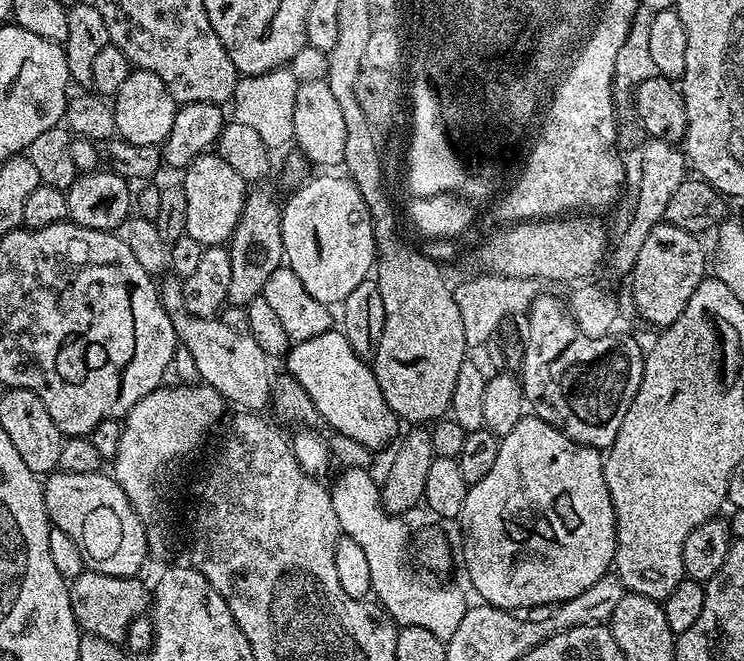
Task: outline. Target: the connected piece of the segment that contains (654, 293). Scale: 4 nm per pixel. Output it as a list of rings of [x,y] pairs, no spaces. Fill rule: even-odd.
[[[661,222],[650,230],[649,237],[639,251],[630,275],[632,282],[632,304],[636,312],[656,330],[671,326],[686,310],[690,294],[706,279],[704,272],[704,248],[700,245],[701,237],[684,229],[679,229],[667,222]]]

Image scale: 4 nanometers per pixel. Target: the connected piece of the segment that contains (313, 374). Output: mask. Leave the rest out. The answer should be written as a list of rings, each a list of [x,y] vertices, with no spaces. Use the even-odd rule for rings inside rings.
[[[333,330],[318,334],[318,338],[293,343],[289,347],[286,363],[287,375],[294,377],[304,387],[306,394],[310,394],[317,417],[325,420],[333,433],[346,434],[346,438],[354,438],[354,442],[362,442],[362,446],[373,450],[393,443],[398,418],[390,410],[386,398],[382,398],[382,390],[378,386],[378,378],[372,373],[371,363],[354,354],[343,331]]]

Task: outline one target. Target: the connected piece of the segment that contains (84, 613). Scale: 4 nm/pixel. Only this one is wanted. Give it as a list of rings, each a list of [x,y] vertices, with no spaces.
[[[86,570],[69,583],[68,593],[70,594],[70,610],[74,610],[77,626],[85,633],[98,638],[106,638],[106,642],[114,642],[118,645],[123,645],[127,641],[130,622],[134,622],[134,618],[145,615],[150,608],[149,589],[148,592],[144,589],[144,584],[140,578],[131,576],[111,576],[110,574]]]

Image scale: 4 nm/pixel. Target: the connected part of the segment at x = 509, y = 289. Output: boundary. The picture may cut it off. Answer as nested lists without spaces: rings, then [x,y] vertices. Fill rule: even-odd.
[[[487,273],[476,274],[476,277],[455,285],[452,292],[461,315],[465,345],[472,349],[486,343],[508,316],[527,313],[536,297],[541,295],[542,284],[534,279],[506,278]]]

